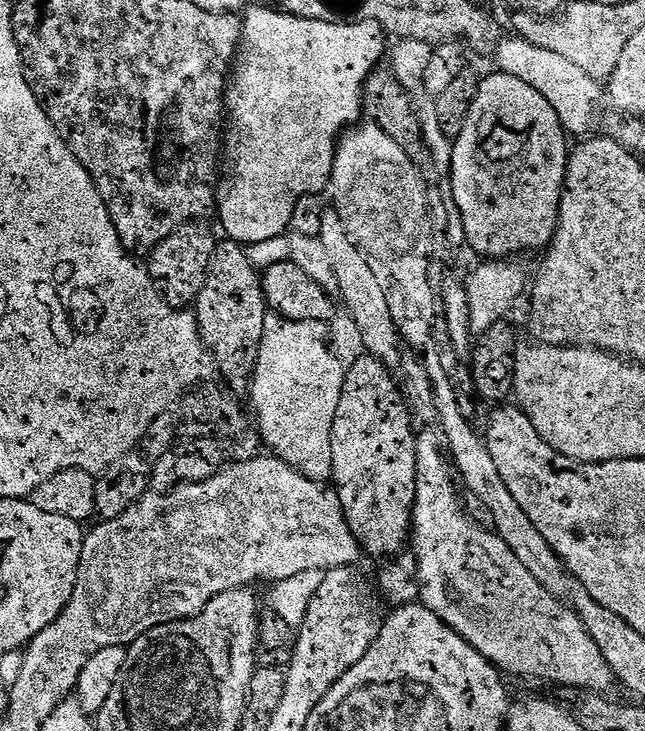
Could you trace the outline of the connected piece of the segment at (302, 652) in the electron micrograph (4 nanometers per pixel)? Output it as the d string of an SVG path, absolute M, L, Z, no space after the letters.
M349 566L346 568L329 568L324 572L324 577L322 578L322 586L318 586L318 594L314 598L314 602L310 602L310 610L306 610L306 618L298 626L298 631L296 634L296 649L292 655L292 661L286 665L286 675L290 677L290 694L298 694L302 696L302 700L316 700L314 706L318 706L318 702L322 702L322 698L326 698L326 694L334 686L334 682L338 682L338 678L342 678L342 674L346 674L346 670L350 670L360 661L360 659L366 655L370 650L370 646L375 640L380 636L380 631L384 625L386 619L386 604L383 599L378 595L377 589L372 588L368 585L368 580L360 572L355 572L357 569L355 567Z

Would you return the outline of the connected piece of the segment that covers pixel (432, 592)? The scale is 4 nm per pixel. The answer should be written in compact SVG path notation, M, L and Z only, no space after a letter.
M421 431L416 442L416 501L412 507L410 548L416 557L424 607L509 677L537 676L555 686L608 690L604 688L614 684L613 670L581 622L580 613L575 607L567 608L554 593L547 592L543 582L531 572L532 568L495 531L487 528L487 532L464 513L456 493L453 465L442 447L441 437L437 433L436 436Z

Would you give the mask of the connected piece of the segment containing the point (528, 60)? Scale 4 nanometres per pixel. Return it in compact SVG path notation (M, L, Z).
M519 38L512 40L501 39L495 45L496 65L499 71L510 74L516 78L522 78L534 90L538 90L554 106L558 114L560 123L564 125L565 133L588 132L592 128L592 123L596 120L596 103L602 100L602 88L598 85L597 77L586 74L582 66L574 66L570 58L562 58L562 54L554 54L554 50L542 50L530 42Z

